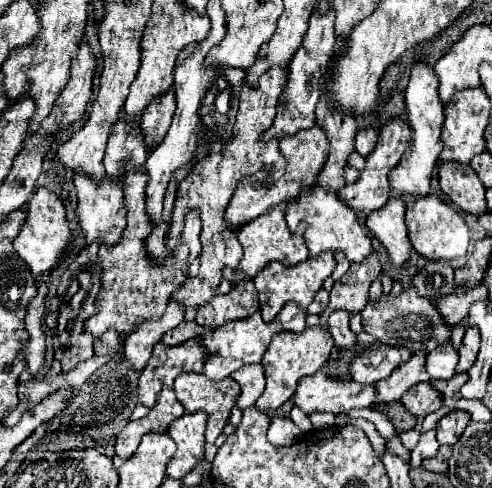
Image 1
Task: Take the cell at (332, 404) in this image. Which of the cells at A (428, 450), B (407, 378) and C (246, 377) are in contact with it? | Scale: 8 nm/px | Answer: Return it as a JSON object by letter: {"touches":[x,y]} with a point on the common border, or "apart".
{"A":"apart","B":{"touches":[375,394]},"C":"apart"}

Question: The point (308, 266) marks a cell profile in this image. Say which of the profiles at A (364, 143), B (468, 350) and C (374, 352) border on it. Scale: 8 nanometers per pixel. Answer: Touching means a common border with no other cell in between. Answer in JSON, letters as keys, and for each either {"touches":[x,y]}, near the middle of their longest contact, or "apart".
{"A":"apart","B":"apart","C":"apart"}

